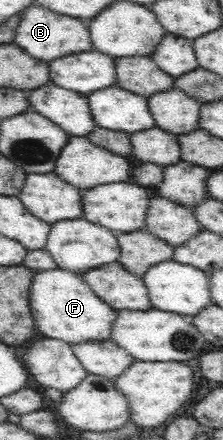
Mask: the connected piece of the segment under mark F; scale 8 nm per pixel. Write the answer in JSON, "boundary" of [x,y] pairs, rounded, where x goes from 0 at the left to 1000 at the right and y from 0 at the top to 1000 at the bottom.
{"boundary":[[[265,609],[161,614],[130,652],[130,702],[148,732],[215,770],[345,784],[359,777],[498,773],[498,739],[525,707],[462,689],[372,639],[363,623]]]}

